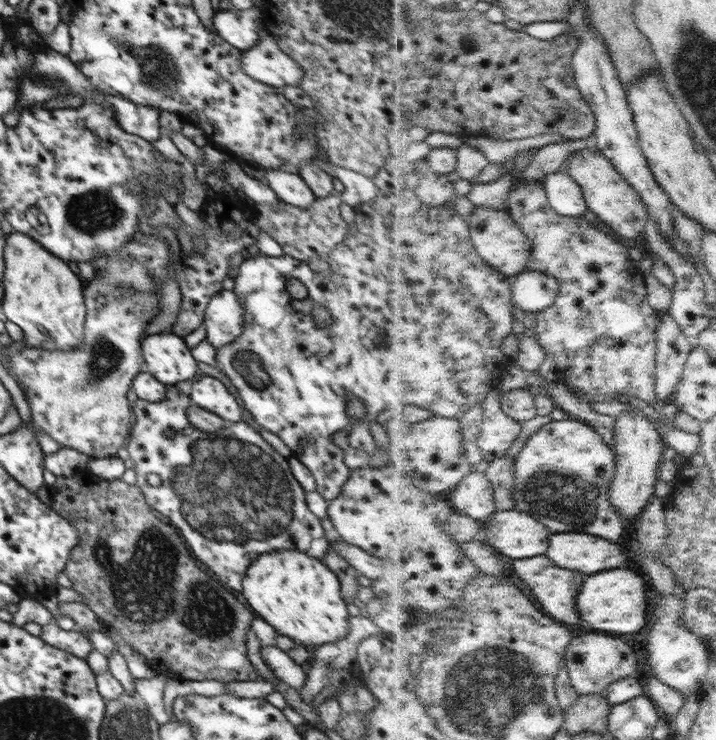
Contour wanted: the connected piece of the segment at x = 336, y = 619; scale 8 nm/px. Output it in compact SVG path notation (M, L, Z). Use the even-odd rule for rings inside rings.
M280 550L262 554L246 572L242 591L246 602L278 635L307 648L334 644L348 635L347 603L340 596L336 574L306 552Z

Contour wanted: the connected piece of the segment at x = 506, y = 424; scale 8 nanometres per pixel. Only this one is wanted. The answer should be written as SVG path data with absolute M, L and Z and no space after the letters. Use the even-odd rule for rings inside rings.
M492 388L488 398L481 404L484 406L485 419L479 445L488 462L505 457L516 438L522 434L523 425L503 409L501 397L499 389Z

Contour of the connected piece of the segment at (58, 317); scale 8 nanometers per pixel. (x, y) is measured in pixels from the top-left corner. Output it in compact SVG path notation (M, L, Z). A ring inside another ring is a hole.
M11 231L6 236L3 250L5 269L3 272L4 298L2 308L6 318L23 330L24 342L31 347L47 351L75 351L84 340L86 305L82 292L82 277L76 275L66 261L48 252L40 243L23 233Z

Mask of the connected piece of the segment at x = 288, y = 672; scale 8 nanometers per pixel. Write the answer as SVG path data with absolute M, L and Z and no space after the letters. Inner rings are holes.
M268 645L261 646L260 654L266 666L280 681L298 690L305 685L307 679L305 668L296 664L295 660L288 656L287 651L282 651L274 645Z

